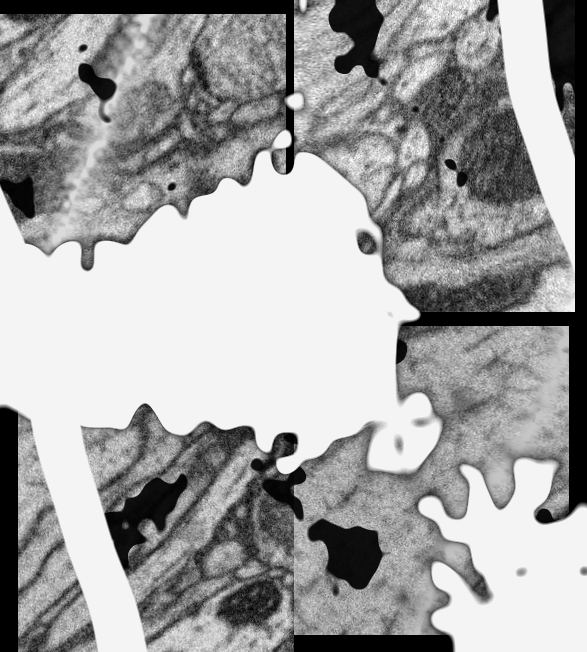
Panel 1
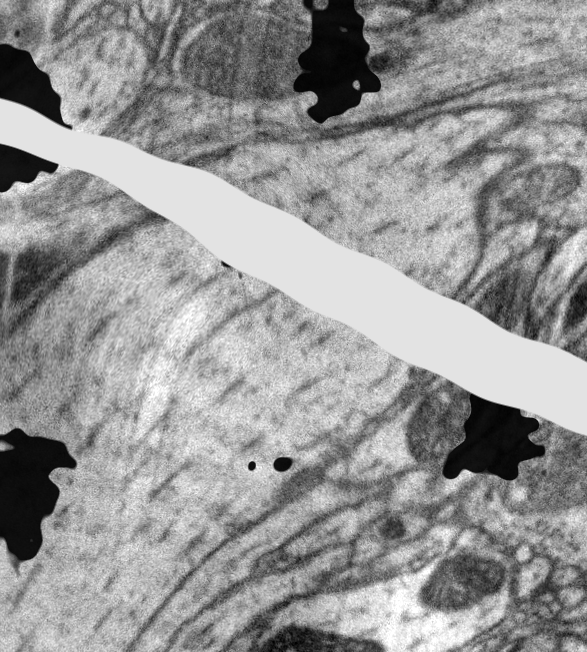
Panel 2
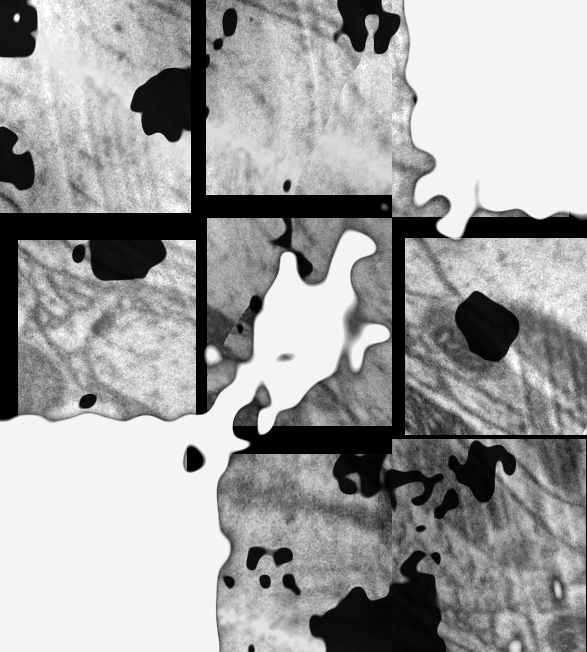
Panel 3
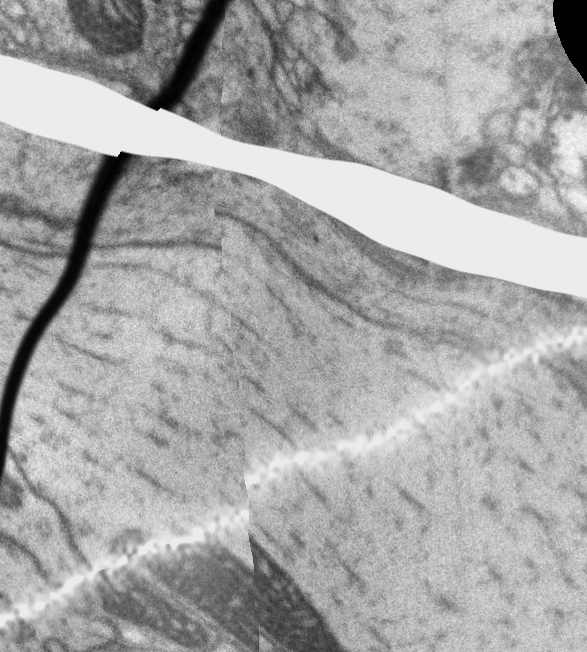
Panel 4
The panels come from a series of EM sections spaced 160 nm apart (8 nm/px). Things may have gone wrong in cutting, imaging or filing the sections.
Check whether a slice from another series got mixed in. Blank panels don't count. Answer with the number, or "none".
none

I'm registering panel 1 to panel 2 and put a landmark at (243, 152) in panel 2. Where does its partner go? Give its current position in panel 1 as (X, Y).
(487, 274)

